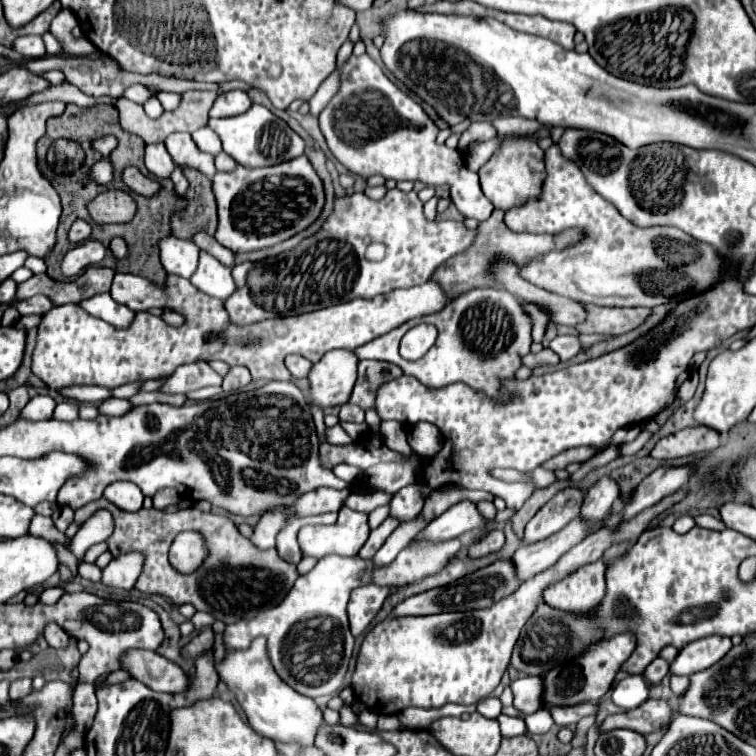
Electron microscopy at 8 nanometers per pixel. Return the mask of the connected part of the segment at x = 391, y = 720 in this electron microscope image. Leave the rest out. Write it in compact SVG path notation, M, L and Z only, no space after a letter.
M379 715L377 721L377 729L379 731L389 731L389 729L399 729L401 721L397 719L397 715Z

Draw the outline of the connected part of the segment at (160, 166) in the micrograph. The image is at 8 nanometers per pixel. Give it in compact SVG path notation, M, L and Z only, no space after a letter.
M155 143L155 145L147 145L145 147L145 165L159 179L169 177L171 171L173 171L173 167L175 167L175 163L169 157L169 153L167 153L167 149L165 149L163 143Z

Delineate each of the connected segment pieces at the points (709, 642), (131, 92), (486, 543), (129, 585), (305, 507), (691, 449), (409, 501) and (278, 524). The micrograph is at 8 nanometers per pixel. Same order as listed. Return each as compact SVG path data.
M723 635L691 641L679 651L677 659L671 663L671 673L689 677L695 671L705 671L705 667L713 667L713 663L719 663L719 659L727 655L731 647L733 647L731 639Z
M131 85L131 87L125 89L123 97L131 99L131 101L135 101L135 103L143 103L147 97L151 97L151 93L149 93L143 85Z
M491 531L483 541L479 541L479 543L475 543L475 545L469 547L469 557L471 559L485 557L489 553L499 551L503 545L505 545L505 533L503 531Z
M127 553L115 557L105 569L101 583L115 589L133 589L139 573L141 573L143 557L141 553Z
M319 487L317 491L305 493L297 499L293 505L293 513L297 515L319 515L319 513L337 513L343 505L345 499L351 495L351 489L329 489L329 487Z
M689 427L663 437L651 451L653 459L707 455L719 447L719 433L709 427Z
M423 475L415 485L407 485L398 491L391 499L389 516L397 518L399 523L411 521L419 515L423 507L423 497L421 497L421 487L427 485L427 477Z
M275 509L275 511L265 513L253 529L253 535L251 535L253 545L257 545L259 549L273 549L275 537L283 529L287 513L289 511L285 511L285 509Z

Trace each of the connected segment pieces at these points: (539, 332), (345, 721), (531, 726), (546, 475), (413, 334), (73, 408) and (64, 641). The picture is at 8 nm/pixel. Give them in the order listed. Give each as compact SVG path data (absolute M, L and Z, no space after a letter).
M523 303L523 309L527 309L527 315L531 317L531 323L533 323L533 341L535 343L541 343L543 337L545 337L545 331L547 331L547 323L549 323L549 313L535 305L535 303Z
M343 703L343 707L341 707L339 715L341 715L341 725L345 725L345 727L355 727L355 725L357 725L357 715L353 713L351 705Z
M539 709L531 715L525 717L525 725L527 725L527 733L531 735L537 735L537 733L547 733L551 727L553 727L553 719L551 719L551 713L547 709Z
M537 469L537 471L533 473L533 479L535 479L535 485L537 485L537 487L549 487L551 483L557 481L555 473L549 471L549 469Z
M417 325L401 339L401 345L433 345L437 339L437 329L433 325Z
M63 401L55 407L53 417L59 421L75 421L75 419L79 419L79 405L73 401Z
M49 623L43 631L43 637L53 649L67 649L69 647L69 635L55 623Z

